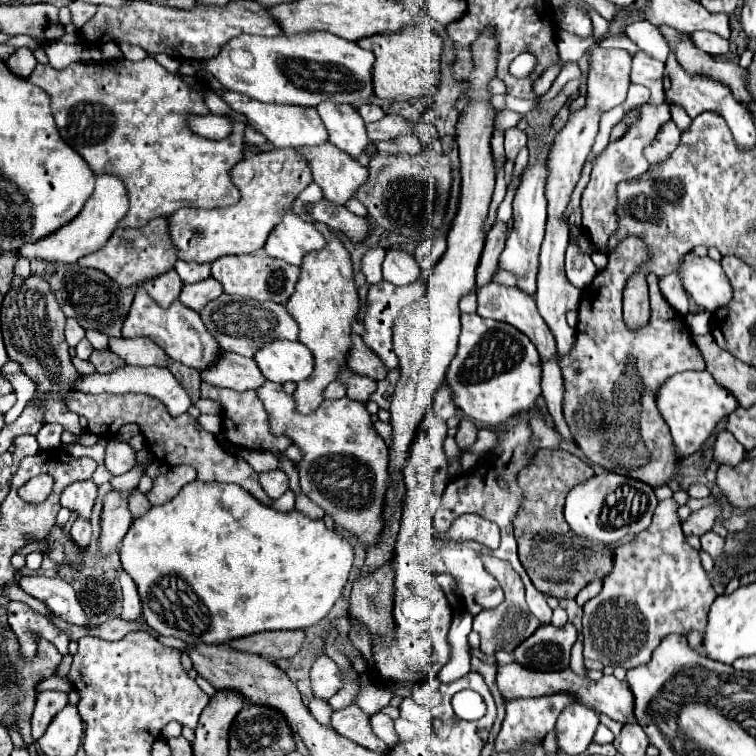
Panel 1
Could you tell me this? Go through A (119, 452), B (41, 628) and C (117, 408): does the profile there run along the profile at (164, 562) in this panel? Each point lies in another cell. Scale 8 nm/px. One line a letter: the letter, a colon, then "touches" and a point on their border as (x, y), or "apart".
A: apart
B: apart
C: touches (238, 486)

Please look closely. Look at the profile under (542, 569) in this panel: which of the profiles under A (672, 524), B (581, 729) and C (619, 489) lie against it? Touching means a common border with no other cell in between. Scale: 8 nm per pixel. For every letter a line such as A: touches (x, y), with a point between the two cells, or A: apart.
A: touches (612, 562)
B: apart
C: touches (569, 524)

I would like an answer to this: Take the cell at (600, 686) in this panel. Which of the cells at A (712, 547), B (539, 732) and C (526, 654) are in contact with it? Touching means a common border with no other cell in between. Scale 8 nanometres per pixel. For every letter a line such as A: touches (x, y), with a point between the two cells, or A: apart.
A: apart
B: touches (544, 695)
C: touches (537, 670)

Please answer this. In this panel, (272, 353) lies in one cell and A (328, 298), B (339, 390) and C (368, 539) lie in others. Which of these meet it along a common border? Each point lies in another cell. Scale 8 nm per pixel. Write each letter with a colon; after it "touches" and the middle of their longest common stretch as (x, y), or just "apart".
A: touches (313, 359)
B: apart
C: touches (274, 382)

